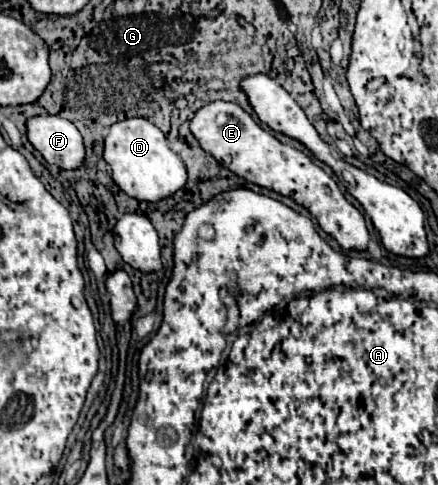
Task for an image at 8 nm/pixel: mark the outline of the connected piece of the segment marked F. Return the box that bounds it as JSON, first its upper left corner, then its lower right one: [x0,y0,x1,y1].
[27,114,85,170]

